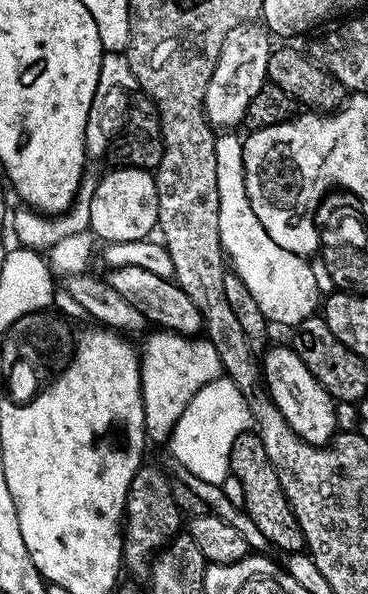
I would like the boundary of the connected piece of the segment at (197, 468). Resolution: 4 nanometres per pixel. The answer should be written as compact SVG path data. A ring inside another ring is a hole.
M222 374L204 385L187 403L169 436L169 455L204 482L222 485L226 476L230 475L232 442L236 442L240 433L247 431L251 424L252 417L246 396L240 394L236 382Z

